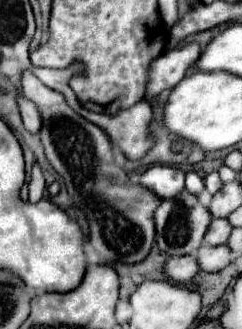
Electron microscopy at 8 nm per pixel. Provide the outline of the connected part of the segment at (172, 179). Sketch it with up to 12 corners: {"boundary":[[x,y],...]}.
{"boundary":[[153,165],[139,183],[159,199],[185,189],[185,173]]}

